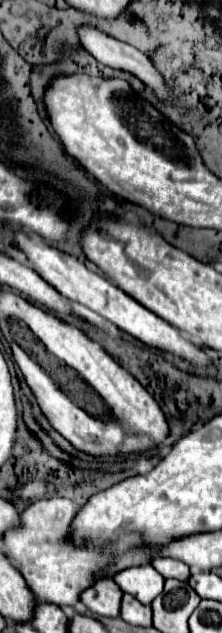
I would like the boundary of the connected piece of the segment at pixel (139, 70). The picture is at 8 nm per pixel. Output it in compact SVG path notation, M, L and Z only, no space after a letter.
M83 24L77 28L77 34L79 34L81 44L101 64L117 68L117 70L129 70L139 80L143 80L143 84L149 86L163 102L173 100L173 92L169 90L169 86L165 86L165 82L161 80L161 74L153 68L151 60L143 52L139 52L137 48L133 48L127 42L121 42L117 38L107 36L105 32L101 32L95 26Z

